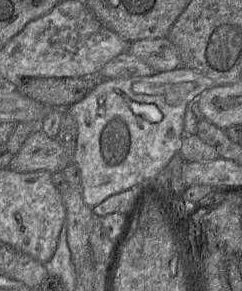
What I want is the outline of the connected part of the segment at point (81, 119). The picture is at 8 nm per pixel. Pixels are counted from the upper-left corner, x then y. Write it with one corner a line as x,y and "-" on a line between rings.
179,67
167,72
156,72
155,74
150,76
104,80
93,90
91,90
81,101
72,104
64,109
63,112
70,112
77,123
76,148
72,157
72,161
78,165
81,171
82,197
84,203
90,208
93,208
113,194
128,190
133,187
139,187
140,191
160,181
161,179
156,179
156,177
167,166
171,158
180,151
182,139
184,137
185,111
188,104
195,97
201,95
204,91
214,86
216,86
216,84
201,73
188,69
186,67

